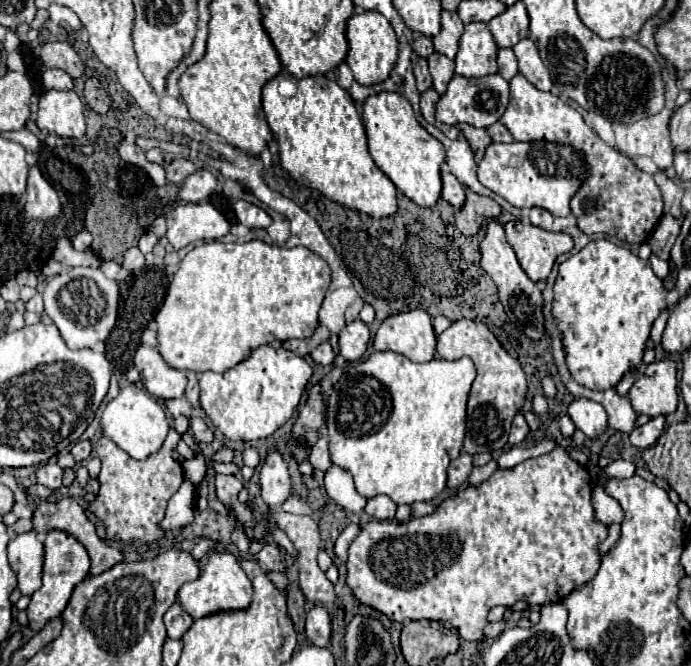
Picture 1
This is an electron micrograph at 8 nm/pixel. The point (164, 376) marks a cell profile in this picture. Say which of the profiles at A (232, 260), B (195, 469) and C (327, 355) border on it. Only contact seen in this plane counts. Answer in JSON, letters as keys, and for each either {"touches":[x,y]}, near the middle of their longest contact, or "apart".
{"A":{"touches":[167,364]},"B":"apart","C":"apart"}

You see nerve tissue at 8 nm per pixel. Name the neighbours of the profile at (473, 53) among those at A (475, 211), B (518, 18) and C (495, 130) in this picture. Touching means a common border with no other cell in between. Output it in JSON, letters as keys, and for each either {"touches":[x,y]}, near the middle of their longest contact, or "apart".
{"A":"apart","B":{"touches":[492,35]},"C":"apart"}

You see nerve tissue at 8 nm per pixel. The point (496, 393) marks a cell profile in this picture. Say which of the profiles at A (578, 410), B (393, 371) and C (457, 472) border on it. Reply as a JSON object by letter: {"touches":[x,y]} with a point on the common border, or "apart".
{"A":"apart","B":{"touches":[469,391]},"C":{"touches":[467,452]}}

